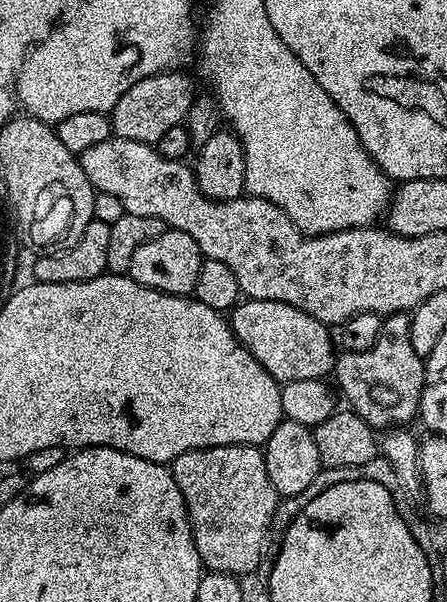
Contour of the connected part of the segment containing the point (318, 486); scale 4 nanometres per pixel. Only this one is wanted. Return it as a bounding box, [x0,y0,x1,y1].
[255,454,412,582]

